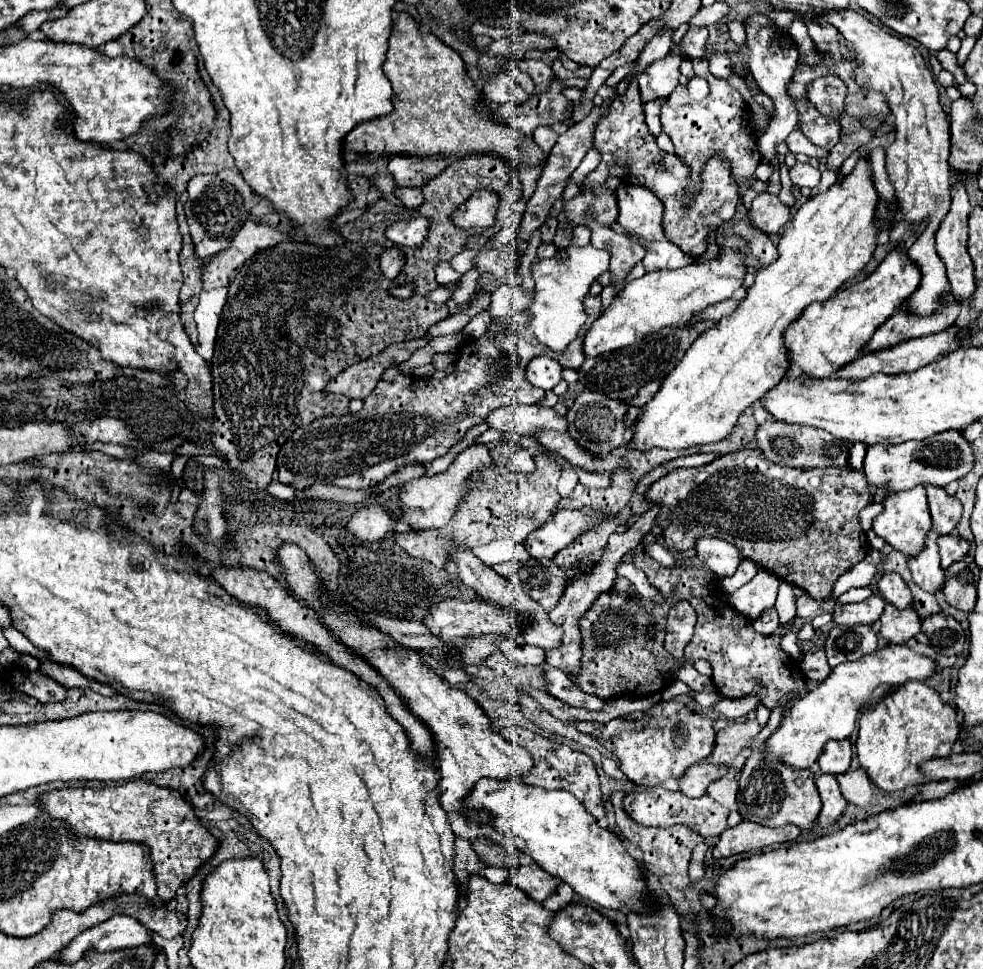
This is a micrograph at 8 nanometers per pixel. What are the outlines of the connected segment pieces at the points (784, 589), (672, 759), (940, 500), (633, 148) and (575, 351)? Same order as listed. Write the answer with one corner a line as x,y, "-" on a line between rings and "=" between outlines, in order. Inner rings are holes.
780,586
778,590
778,600
776,600
776,610
780,616
780,622
786,626
794,616
796,616
796,596
794,596
794,588
792,586
=
658,702
644,714
642,720
632,722
614,718
606,724
580,722
578,730
606,742
606,746
620,758
626,778
638,786
660,786
668,778
682,778
690,766
698,764
712,752
716,738
712,722
694,714
680,702
=
926,486
928,492
928,506
932,514
932,532
942,536
950,534
960,518
962,518
962,504
956,496
950,496
944,488
=
630,86
624,96
618,96
610,104
608,114
598,122
594,130
594,148
600,152
602,160
598,168
584,178
580,190
604,186
608,176
616,180
624,180
628,184
642,184
650,188
664,204
664,222
662,222
664,236
690,256
704,254
708,248
710,226
714,228
720,226
724,220
730,220
736,212
736,202
740,198
738,184
734,182
728,164
722,162
720,156
708,158
708,162
702,168
698,196
692,198
692,204
684,204
686,188
690,184
690,166
686,166
680,158
668,156
658,148
656,138
650,134
644,122
644,110
636,86
-
654,156
658,158
658,162
=
580,332
580,336
576,338
576,342
568,346
566,354
556,356
556,358
558,358
558,362
562,364
562,368
572,368
572,370
578,370
578,368
582,366
582,362
584,362
584,358
586,358
586,356
584,356
584,350
582,350
580,342
584,342
584,332

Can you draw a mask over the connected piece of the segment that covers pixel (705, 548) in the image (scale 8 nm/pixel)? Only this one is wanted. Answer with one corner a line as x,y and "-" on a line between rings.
702,538
702,542
696,542
696,554
718,578
734,576
744,562
744,556
736,546
718,538

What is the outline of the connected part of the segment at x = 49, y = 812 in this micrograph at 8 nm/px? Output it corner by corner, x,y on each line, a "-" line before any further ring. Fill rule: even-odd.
142,778
106,788
52,790
38,798
38,806
44,816
68,822
76,838
146,844
150,848
150,860
162,902
172,900
178,886
186,882
218,846
218,840
200,824
196,812
188,806
188,802
184,802
178,790
162,788

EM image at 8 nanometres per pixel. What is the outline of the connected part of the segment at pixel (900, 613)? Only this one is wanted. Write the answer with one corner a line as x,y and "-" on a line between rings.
886,604
884,614
880,616
880,634
890,644
906,644
920,632
920,616
912,606
898,610
892,604

